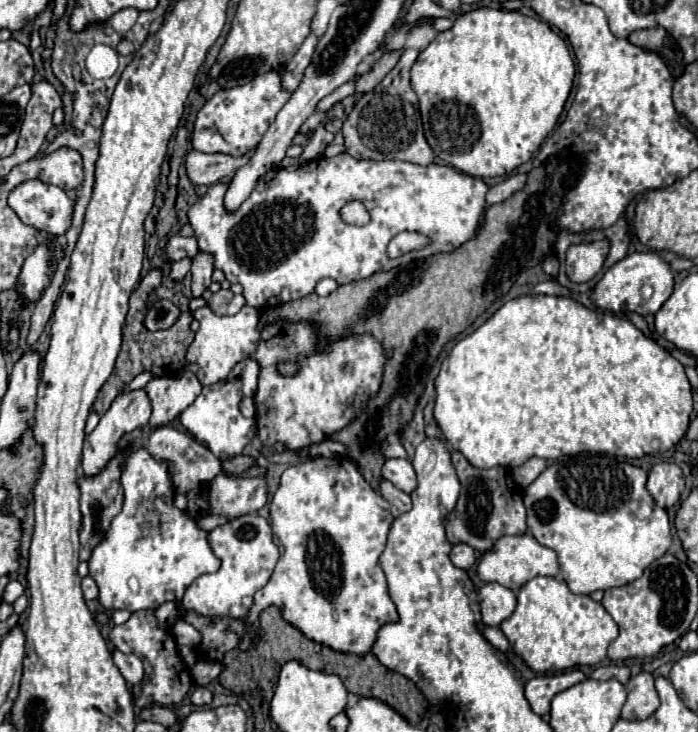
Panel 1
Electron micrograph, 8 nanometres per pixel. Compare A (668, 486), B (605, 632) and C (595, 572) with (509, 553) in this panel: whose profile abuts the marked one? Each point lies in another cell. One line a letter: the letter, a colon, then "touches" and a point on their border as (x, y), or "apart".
A: apart
B: touches (535, 576)
C: touches (549, 547)

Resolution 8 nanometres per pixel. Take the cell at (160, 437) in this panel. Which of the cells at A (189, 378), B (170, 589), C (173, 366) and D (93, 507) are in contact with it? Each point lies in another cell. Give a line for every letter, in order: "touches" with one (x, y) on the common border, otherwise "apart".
A: touches (162, 425)
B: touches (164, 462)
C: apart
D: apart

